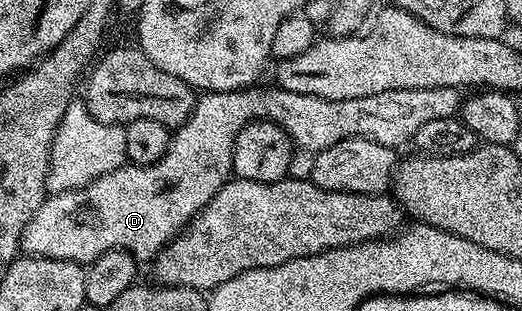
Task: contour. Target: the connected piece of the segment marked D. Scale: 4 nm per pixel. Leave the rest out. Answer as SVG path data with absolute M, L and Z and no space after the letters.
M445 86L444 88L404 88L403 90L389 90L388 92L376 92L376 96L364 96L363 98L353 98L352 100L324 100L320 96L306 96L300 92L288 92L281 88L273 88L274 90L258 90L259 88L247 88L245 90L212 90L203 93L201 97L195 101L192 116L184 123L183 126L177 127L173 131L170 144L164 156L160 156L160 160L156 160L147 166L135 166L127 164L116 168L112 172L108 172L104 176L100 176L96 180L92 180L86 186L81 186L75 190L59 190L51 193L40 204L40 208L36 208L36 216L32 216L32 220L28 220L28 224L24 224L24 232L22 233L22 244L20 247L23 255L32 258L55 258L56 260L68 260L69 262L77 262L79 264L89 264L94 262L100 256L104 256L104 252L109 250L126 250L133 258L137 258L139 263L146 264L157 258L158 253L165 249L166 245L185 230L193 218L202 211L212 200L212 196L216 196L216 192L220 192L220 188L231 177L234 169L234 141L236 136L246 127L248 122L257 122L259 120L269 120L275 122L283 132L290 135L291 143L295 147L310 150L309 152L317 152L324 148L332 148L332 144L340 144L340 140L348 140L349 138L367 138L368 140L376 140L376 144L384 144L385 146L393 146L401 148L402 145L413 143L416 131L424 124L428 124L428 120L444 120L445 118L455 117L461 111L464 101L464 94L457 86Z

